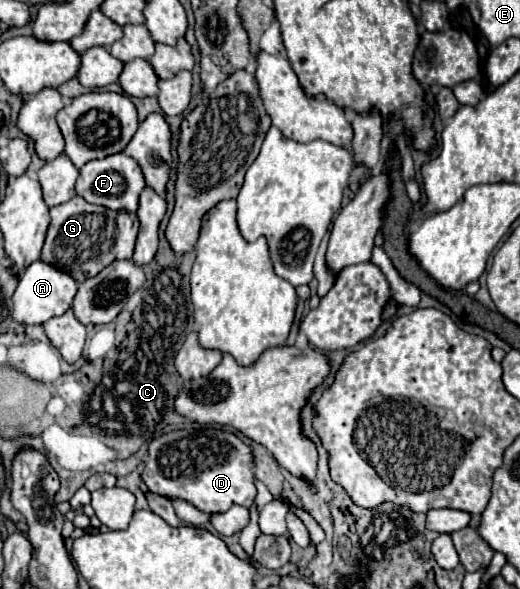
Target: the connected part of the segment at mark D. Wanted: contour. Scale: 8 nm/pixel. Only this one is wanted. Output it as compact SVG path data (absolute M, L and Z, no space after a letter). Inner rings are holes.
M189 428L175 430L155 438L149 444L149 458L143 468L143 482L155 494L169 500L185 500L205 514L225 512L231 506L249 508L255 500L255 456L233 432L219 428Z

